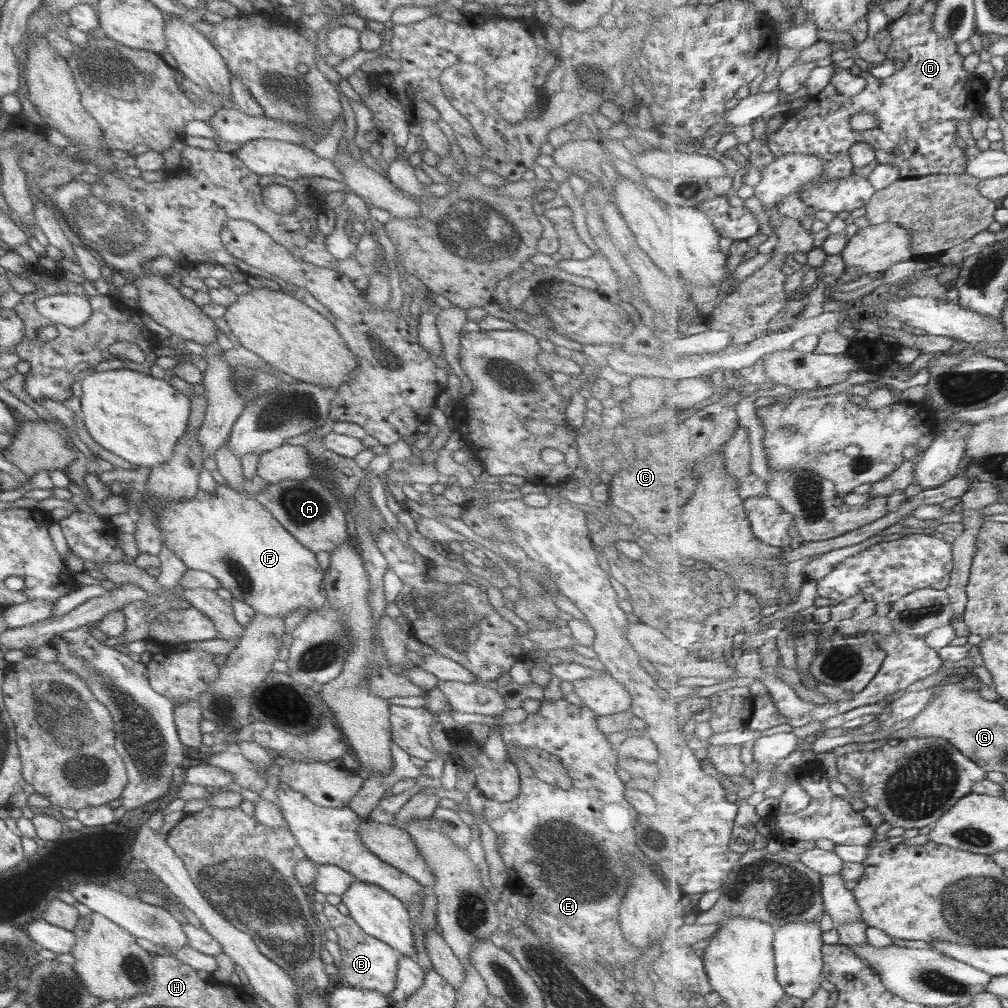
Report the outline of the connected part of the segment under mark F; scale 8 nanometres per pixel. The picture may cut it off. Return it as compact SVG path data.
M215 486L213 492L203 492L203 490L197 490L195 496L189 500L177 500L177 502L165 502L161 506L155 506L155 521L157 521L157 529L159 529L159 539L161 544L167 550L170 550L187 569L200 570L201 572L208 572L212 574L219 584L219 588L227 590L231 594L231 598L234 600L242 601L253 609L253 612L264 617L283 617L287 614L295 612L295 610L301 610L305 608L307 614L313 614L317 610L321 609L325 605L325 595L321 594L320 586L323 583L324 570L319 567L315 553L311 550L307 550L303 545L297 543L297 540L285 531L285 528L277 522L276 518L269 515L267 510L263 509L263 506L257 504L252 498L249 498L247 494L239 494L231 488L225 488L225 486Z

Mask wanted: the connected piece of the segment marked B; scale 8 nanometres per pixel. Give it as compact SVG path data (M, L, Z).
M326 902L321 911L327 918L331 930L337 935L337 945L341 952L338 982L352 988L373 990L388 995L393 990L395 982L397 960L395 950L361 932L353 923L353 919L349 915L339 913L335 905Z

